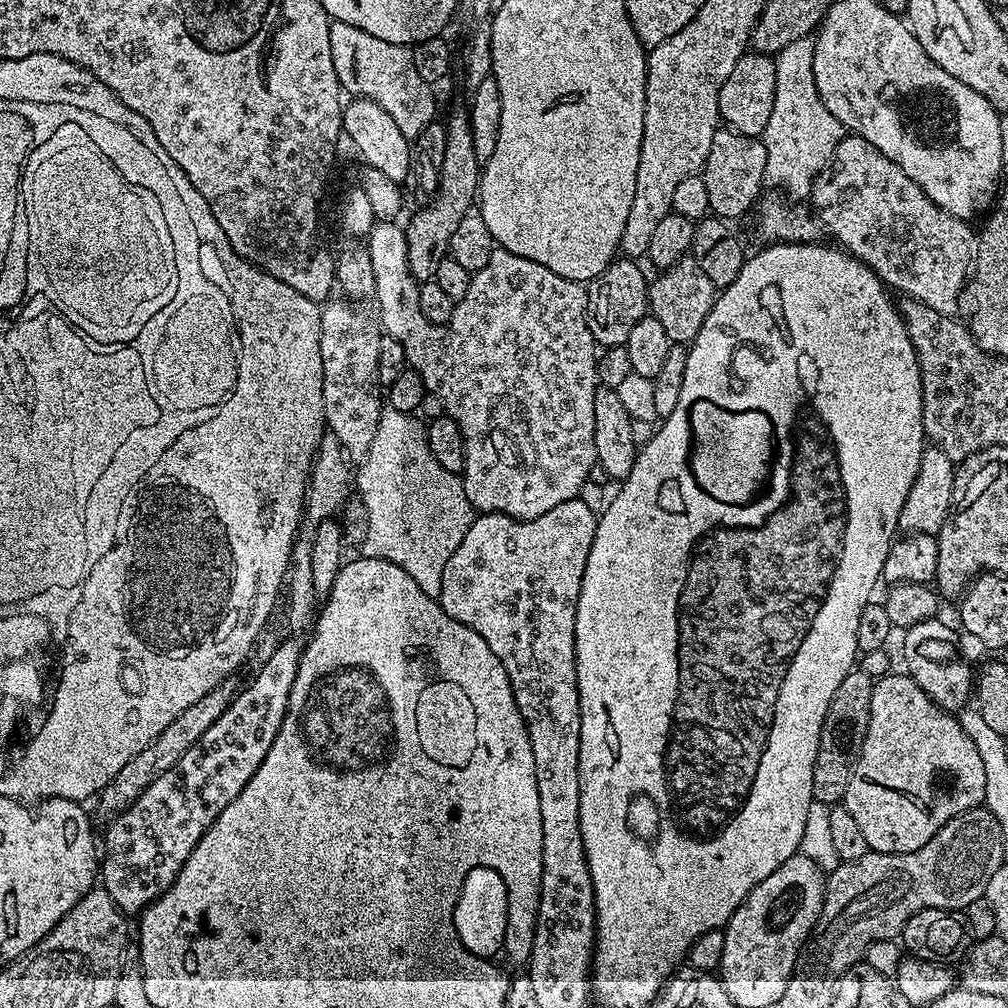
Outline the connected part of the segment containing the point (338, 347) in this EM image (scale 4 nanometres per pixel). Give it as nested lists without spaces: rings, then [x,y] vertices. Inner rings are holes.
[[[348,300],[329,301],[320,313],[319,353],[322,359],[323,412],[327,429],[336,436],[349,458],[360,460],[366,456],[379,424],[382,411],[382,392],[377,378],[379,343],[384,335],[375,315],[362,310],[361,305]]]

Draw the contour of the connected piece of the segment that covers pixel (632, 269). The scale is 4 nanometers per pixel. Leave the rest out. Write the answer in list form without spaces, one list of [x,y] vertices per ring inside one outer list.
[[[617,258],[613,260],[610,266],[606,266],[606,270],[602,270],[602,274],[598,274],[593,280],[587,281],[588,289],[588,325],[590,326],[590,334],[597,345],[604,348],[613,348],[619,344],[626,343],[630,338],[630,330],[634,330],[637,322],[642,322],[642,318],[649,315],[648,306],[648,286],[649,277],[644,277],[644,272],[639,268],[637,261],[632,258]]]

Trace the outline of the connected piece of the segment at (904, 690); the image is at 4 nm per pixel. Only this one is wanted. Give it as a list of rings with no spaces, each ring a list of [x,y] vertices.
[[[889,674],[881,676],[879,680],[872,685],[872,697],[870,698],[870,722],[866,730],[866,738],[862,742],[862,750],[860,757],[856,760],[856,765],[852,771],[850,778],[850,786],[846,790],[842,807],[850,810],[850,815],[854,817],[854,822],[858,822],[858,830],[862,830],[863,836],[866,837],[869,849],[874,852],[893,852],[899,856],[906,852],[918,850],[918,846],[926,846],[926,842],[930,842],[930,838],[934,838],[934,834],[938,834],[938,830],[942,826],[946,826],[946,822],[950,822],[954,817],[960,816],[964,812],[969,812],[971,808],[979,808],[985,803],[984,795],[986,794],[986,774],[982,767],[982,758],[978,755],[978,750],[974,747],[974,742],[970,742],[967,727],[956,721],[955,715],[949,714],[944,709],[931,700],[926,694],[926,690],[922,690],[922,686],[918,686],[918,682],[914,682],[912,677],[907,674]]]

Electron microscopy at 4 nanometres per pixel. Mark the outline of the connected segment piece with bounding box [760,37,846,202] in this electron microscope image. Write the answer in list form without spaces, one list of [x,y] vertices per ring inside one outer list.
[[[807,37],[790,42],[786,49],[776,54],[774,108],[766,124],[766,130],[760,137],[763,145],[766,146],[765,183],[769,187],[784,188],[787,191],[785,193],[798,202],[811,195],[812,182],[820,172],[827,168],[832,161],[834,150],[846,135],[844,124],[836,119],[834,114],[830,114],[830,110],[826,108],[818,94],[813,72],[815,46],[815,39]]]

